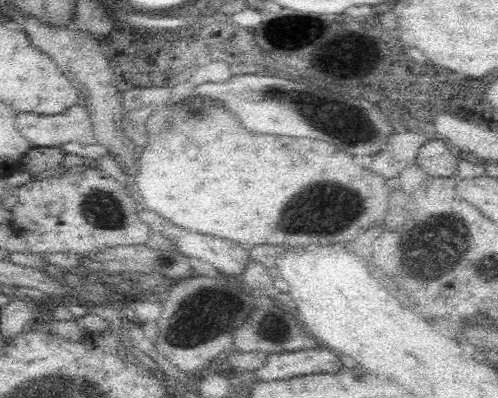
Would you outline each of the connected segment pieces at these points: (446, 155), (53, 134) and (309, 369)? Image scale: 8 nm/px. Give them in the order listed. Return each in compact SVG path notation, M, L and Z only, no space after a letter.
M440 140L427 141L415 163L424 168L432 176L450 176L454 174L454 154L446 148L446 142Z
M82 104L67 108L58 115L16 114L16 130L28 140L30 147L58 147L66 142L96 144L90 114Z
M319 347L301 350L271 353L262 367L253 370L256 381L286 380L292 376L304 374L333 373L340 370L340 360L337 353Z

